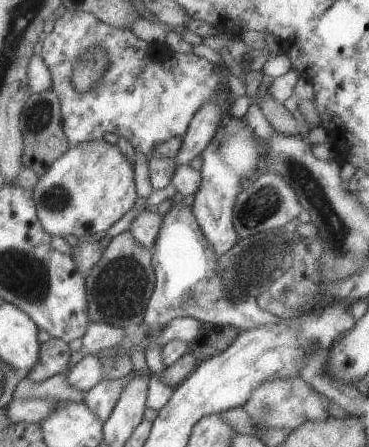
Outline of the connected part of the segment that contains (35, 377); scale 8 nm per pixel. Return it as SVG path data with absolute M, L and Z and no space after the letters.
M52 337L41 344L41 348L39 362L32 371L28 372L27 378L33 382L42 383L52 376L71 372L69 364L71 364L73 352L68 342Z

